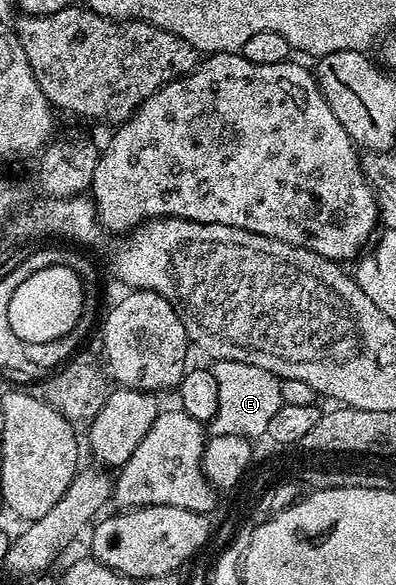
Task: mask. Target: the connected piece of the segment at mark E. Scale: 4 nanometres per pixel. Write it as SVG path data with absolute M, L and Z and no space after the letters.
M214 360L212 371L216 378L216 387L220 390L220 406L218 417L209 421L208 428L215 436L220 434L236 434L247 438L266 436L268 422L282 408L280 386L282 380L260 366L252 366L248 362L232 362L231 360Z

